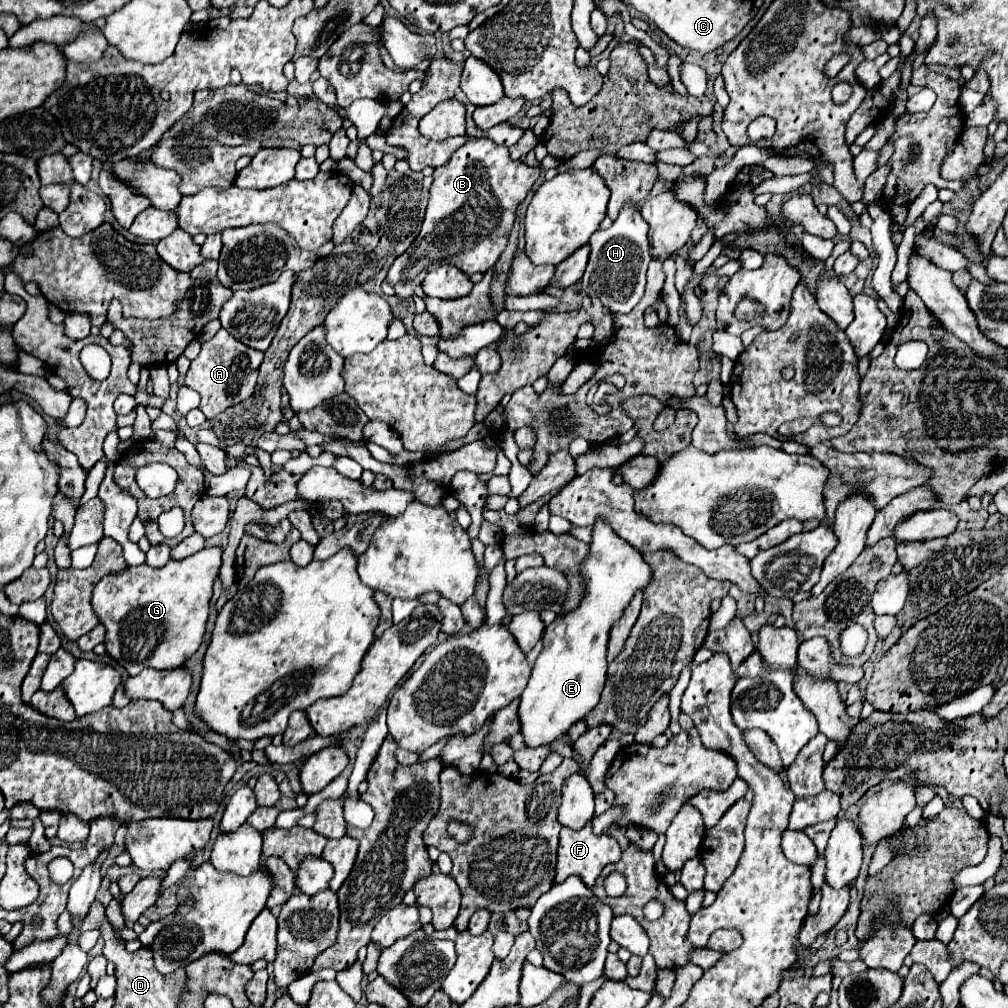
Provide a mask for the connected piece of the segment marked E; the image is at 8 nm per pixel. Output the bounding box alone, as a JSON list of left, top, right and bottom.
[519,518,653,746]

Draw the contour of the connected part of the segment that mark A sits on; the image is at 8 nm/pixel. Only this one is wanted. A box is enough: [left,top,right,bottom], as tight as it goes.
[185,328,263,418]

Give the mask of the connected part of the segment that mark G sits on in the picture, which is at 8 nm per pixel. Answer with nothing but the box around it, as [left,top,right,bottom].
[91,546,223,676]

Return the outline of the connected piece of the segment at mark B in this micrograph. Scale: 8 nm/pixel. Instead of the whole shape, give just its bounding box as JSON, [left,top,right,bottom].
[387,138,541,302]

